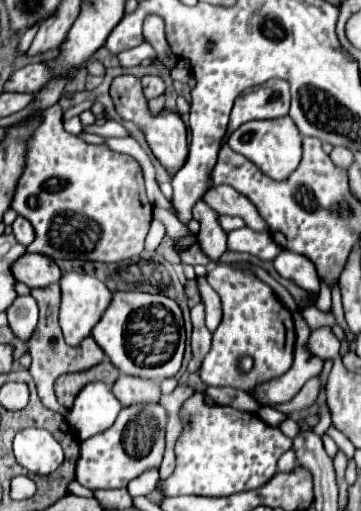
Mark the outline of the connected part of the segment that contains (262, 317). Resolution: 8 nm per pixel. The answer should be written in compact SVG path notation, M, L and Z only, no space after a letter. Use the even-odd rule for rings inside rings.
M214 266L206 278L222 298L224 318L212 336L212 348L202 362L202 380L208 386L234 386L248 392L254 386L284 374L292 366L296 334L292 314L282 306L274 290L254 272L236 270L234 266ZM242 356L254 358L254 370L248 374L242 374L236 368Z

